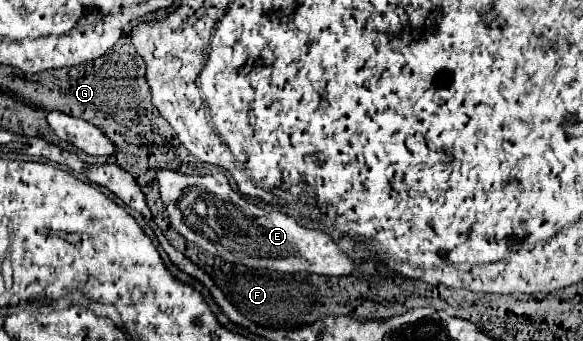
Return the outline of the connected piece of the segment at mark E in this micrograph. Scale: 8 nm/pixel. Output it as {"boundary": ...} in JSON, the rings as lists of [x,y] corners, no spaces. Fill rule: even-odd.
{"boundary":[[[157,168],[159,194],[167,208],[171,226],[213,256],[227,262],[243,264],[247,268],[269,268],[279,272],[307,272],[323,276],[349,276],[355,272],[351,258],[347,258],[329,234],[307,230],[291,216],[279,210],[265,210],[239,192],[231,190],[225,174],[181,174]]]}

